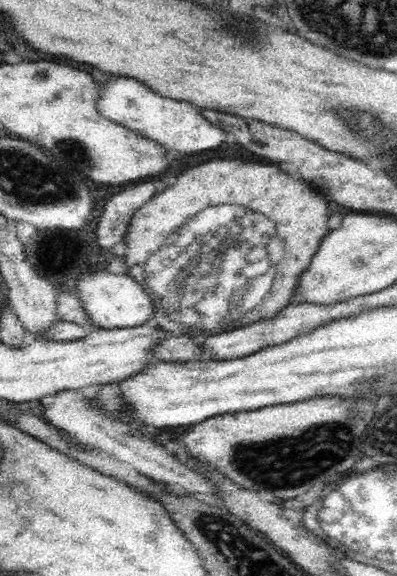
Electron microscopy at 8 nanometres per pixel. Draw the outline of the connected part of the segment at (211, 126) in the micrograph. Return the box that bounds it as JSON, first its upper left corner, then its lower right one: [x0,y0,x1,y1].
[98,78,226,152]

